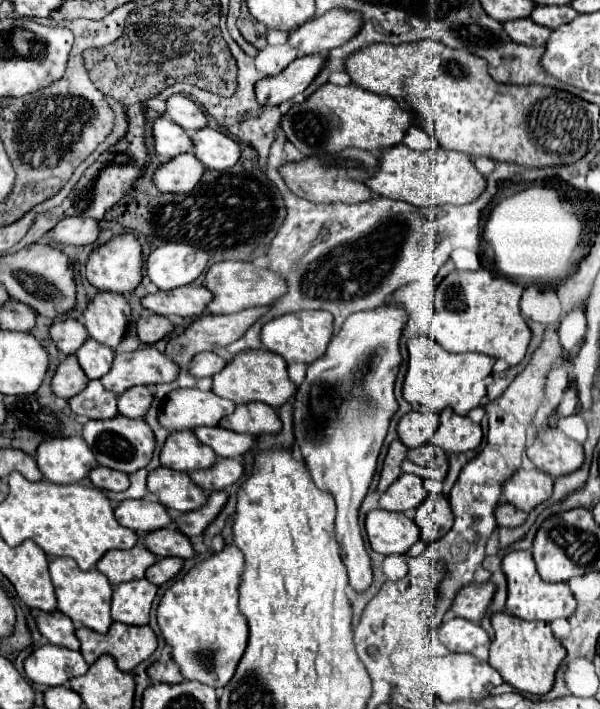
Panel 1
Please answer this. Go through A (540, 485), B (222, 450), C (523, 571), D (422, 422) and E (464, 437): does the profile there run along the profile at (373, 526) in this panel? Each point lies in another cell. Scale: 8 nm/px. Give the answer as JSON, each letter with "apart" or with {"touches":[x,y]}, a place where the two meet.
{"A":"apart","B":"apart","C":"apart","D":"apart","E":"apart"}

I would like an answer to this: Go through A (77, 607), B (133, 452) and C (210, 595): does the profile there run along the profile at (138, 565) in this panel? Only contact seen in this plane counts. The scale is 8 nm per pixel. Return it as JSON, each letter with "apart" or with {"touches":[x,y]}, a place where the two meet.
{"A":{"touches":[105,576]},"B":"apart","C":"apart"}

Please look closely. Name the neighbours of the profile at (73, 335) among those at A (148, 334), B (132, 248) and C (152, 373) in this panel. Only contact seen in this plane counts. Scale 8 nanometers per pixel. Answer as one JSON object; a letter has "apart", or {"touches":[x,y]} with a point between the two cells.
{"A":"apart","B":"apart","C":"apart"}

